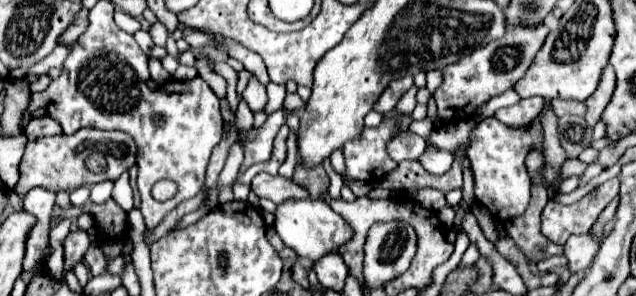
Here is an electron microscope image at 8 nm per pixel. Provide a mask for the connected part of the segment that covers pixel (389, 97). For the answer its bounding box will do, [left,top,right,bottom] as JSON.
[374,76,414,114]

